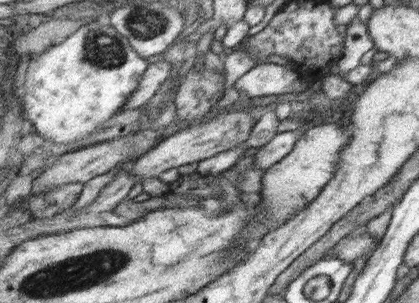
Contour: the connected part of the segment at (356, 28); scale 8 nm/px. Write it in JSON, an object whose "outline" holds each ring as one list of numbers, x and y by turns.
{"outline":[[356,18,351,20,346,25,343,45,342,54,335,63,338,75,344,75,344,73,357,67,363,53,367,53,369,49,374,47,367,36,366,24,361,23]]}

